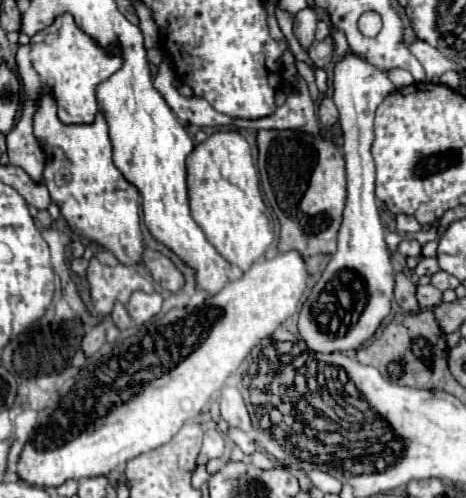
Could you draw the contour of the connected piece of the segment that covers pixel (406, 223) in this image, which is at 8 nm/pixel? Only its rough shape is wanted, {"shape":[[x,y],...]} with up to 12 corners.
{"shape":[[397,215],[399,233],[417,233],[421,225],[409,215]]}

